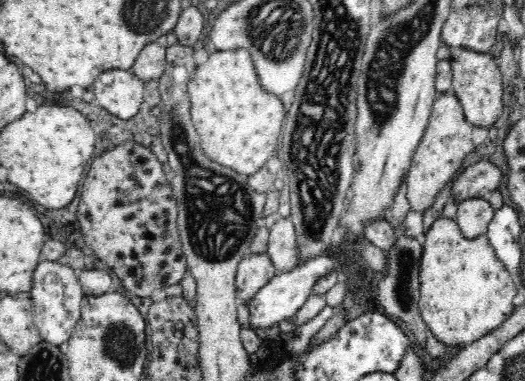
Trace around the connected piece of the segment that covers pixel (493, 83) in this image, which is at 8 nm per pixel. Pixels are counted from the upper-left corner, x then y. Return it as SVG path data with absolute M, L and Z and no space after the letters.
M451 48L448 58L453 73L452 92L462 104L462 109L468 123L473 126L490 129L500 115L503 102L503 75L498 63L494 62L489 53L478 53L466 48Z

